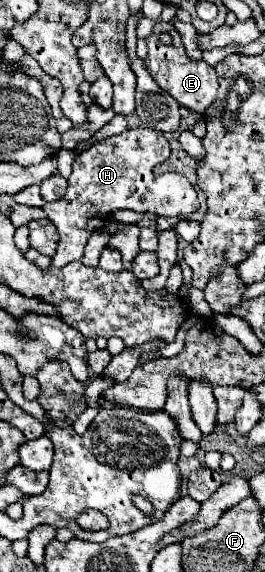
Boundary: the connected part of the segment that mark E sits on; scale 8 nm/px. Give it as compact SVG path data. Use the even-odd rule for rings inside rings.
M159 20L155 24L155 28L153 28L153 34L147 36L145 42L147 42L147 48L149 48L145 64L147 64L147 70L149 70L151 78L159 84L159 88L163 88L167 94L171 94L181 106L189 108L191 112L203 114L209 108L209 104L215 100L215 96L217 96L219 84L217 84L215 70L209 64L205 64L203 60L193 62L193 60L187 58L183 42L181 42L181 36L175 30L175 26L169 24L169 22L161 22ZM163 32L171 34L171 44L163 44L159 40L159 34L163 34Z

